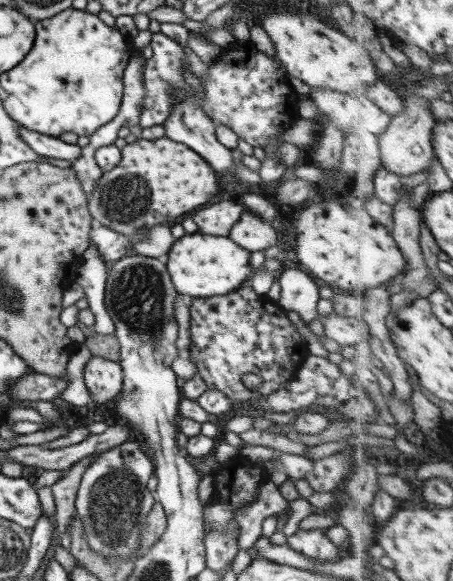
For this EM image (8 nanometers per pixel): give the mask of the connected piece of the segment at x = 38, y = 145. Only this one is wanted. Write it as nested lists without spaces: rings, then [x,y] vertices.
[[[18,124],[20,139],[24,139],[36,151],[38,155],[52,157],[52,159],[67,159],[72,162],[82,153],[82,147],[78,144],[68,144],[58,137],[47,136],[36,130],[24,128]]]

